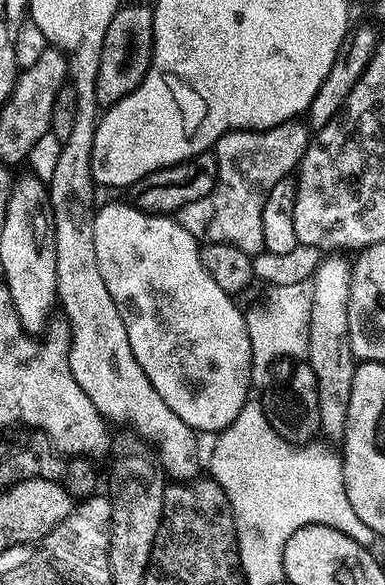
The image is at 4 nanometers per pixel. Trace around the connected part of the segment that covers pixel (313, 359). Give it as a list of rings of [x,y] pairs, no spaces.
[[[326,256],[321,259],[321,262],[312,277],[312,285],[314,287],[314,303],[312,304],[312,320],[310,321],[310,335],[308,336],[308,352],[305,356],[305,361],[312,368],[312,372],[316,372],[316,388],[318,389],[318,415],[320,416],[320,430],[331,443],[341,443],[346,437],[346,421],[348,420],[348,400],[352,400],[352,376],[354,375],[354,367],[356,359],[353,352],[350,350],[350,333],[348,332],[348,292],[350,291],[350,267],[349,261],[345,262],[345,257],[342,256]]]

